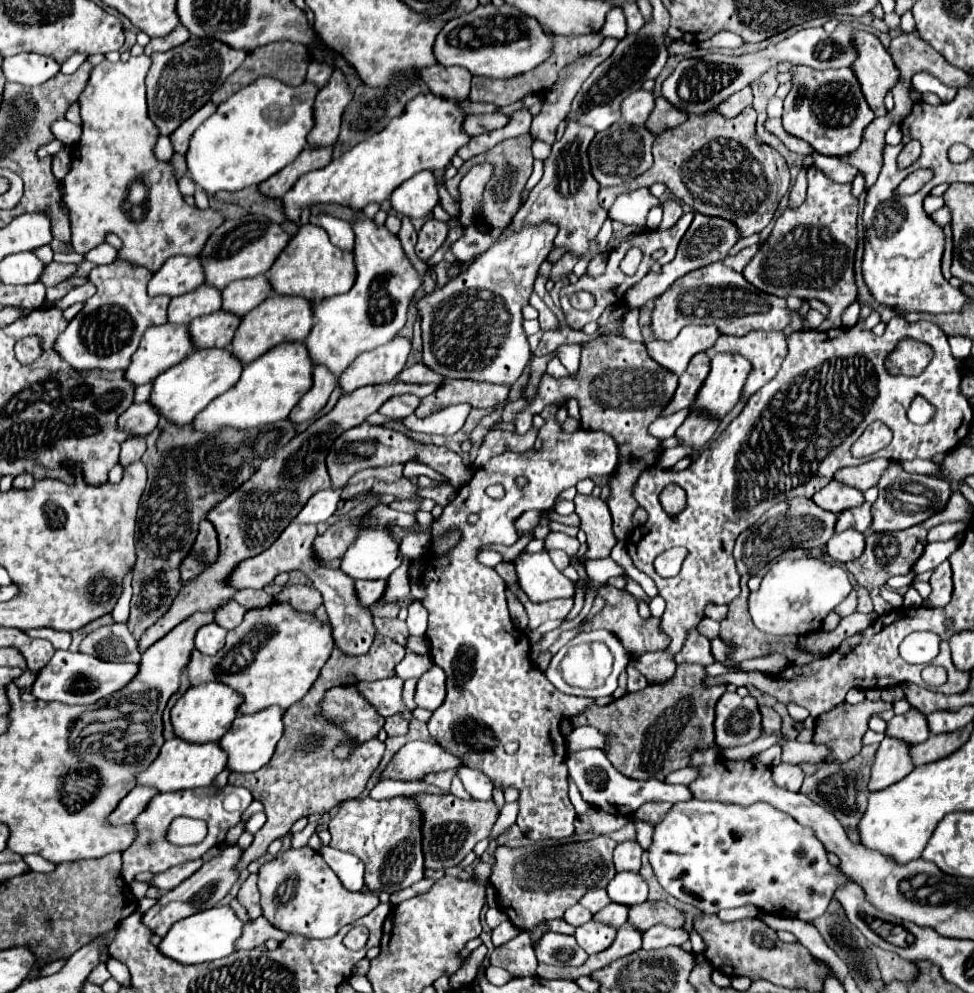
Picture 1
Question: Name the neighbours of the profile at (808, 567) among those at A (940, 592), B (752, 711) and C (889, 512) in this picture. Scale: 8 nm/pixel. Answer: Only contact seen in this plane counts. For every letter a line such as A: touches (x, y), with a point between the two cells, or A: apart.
A: apart
B: apart
C: apart

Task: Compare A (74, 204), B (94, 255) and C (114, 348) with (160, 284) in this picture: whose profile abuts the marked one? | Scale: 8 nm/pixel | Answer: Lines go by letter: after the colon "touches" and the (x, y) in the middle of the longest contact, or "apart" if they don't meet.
A: touches (173, 256)
B: apart
C: touches (154, 296)

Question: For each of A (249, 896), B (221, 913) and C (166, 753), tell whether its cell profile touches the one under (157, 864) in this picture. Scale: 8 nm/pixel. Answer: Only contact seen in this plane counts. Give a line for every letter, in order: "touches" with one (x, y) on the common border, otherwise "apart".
A: apart
B: apart
C: touches (184, 789)

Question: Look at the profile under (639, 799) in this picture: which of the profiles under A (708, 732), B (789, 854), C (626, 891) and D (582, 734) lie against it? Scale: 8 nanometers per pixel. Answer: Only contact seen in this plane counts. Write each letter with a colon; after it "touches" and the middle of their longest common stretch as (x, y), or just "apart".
A: touches (629, 776)
B: touches (683, 801)
C: apart
D: touches (587, 748)

